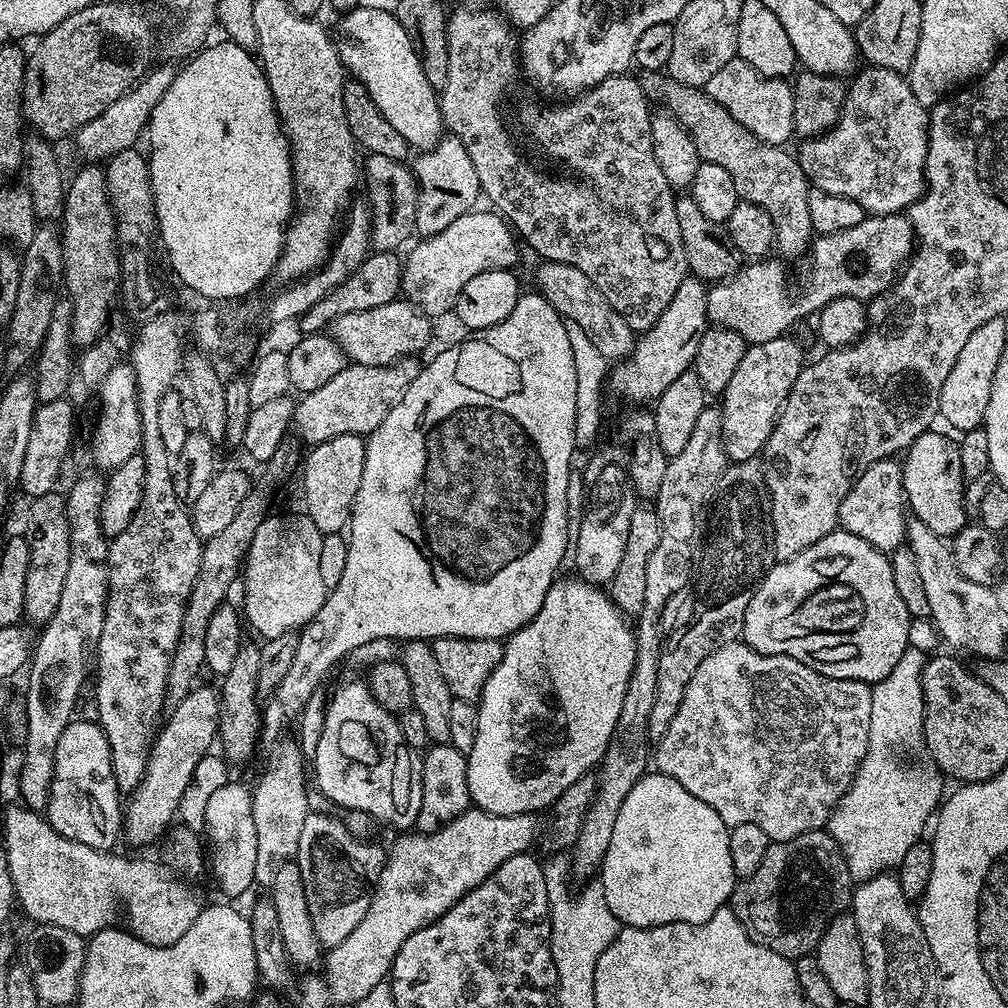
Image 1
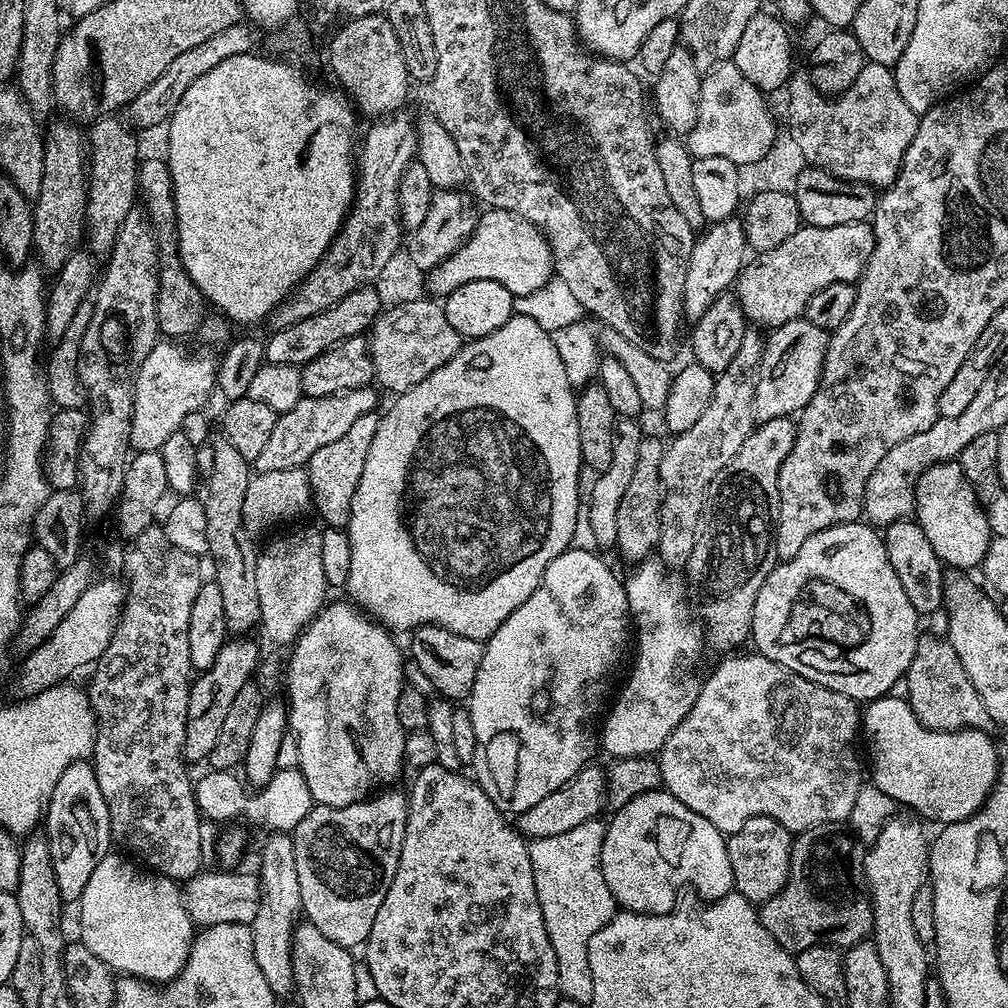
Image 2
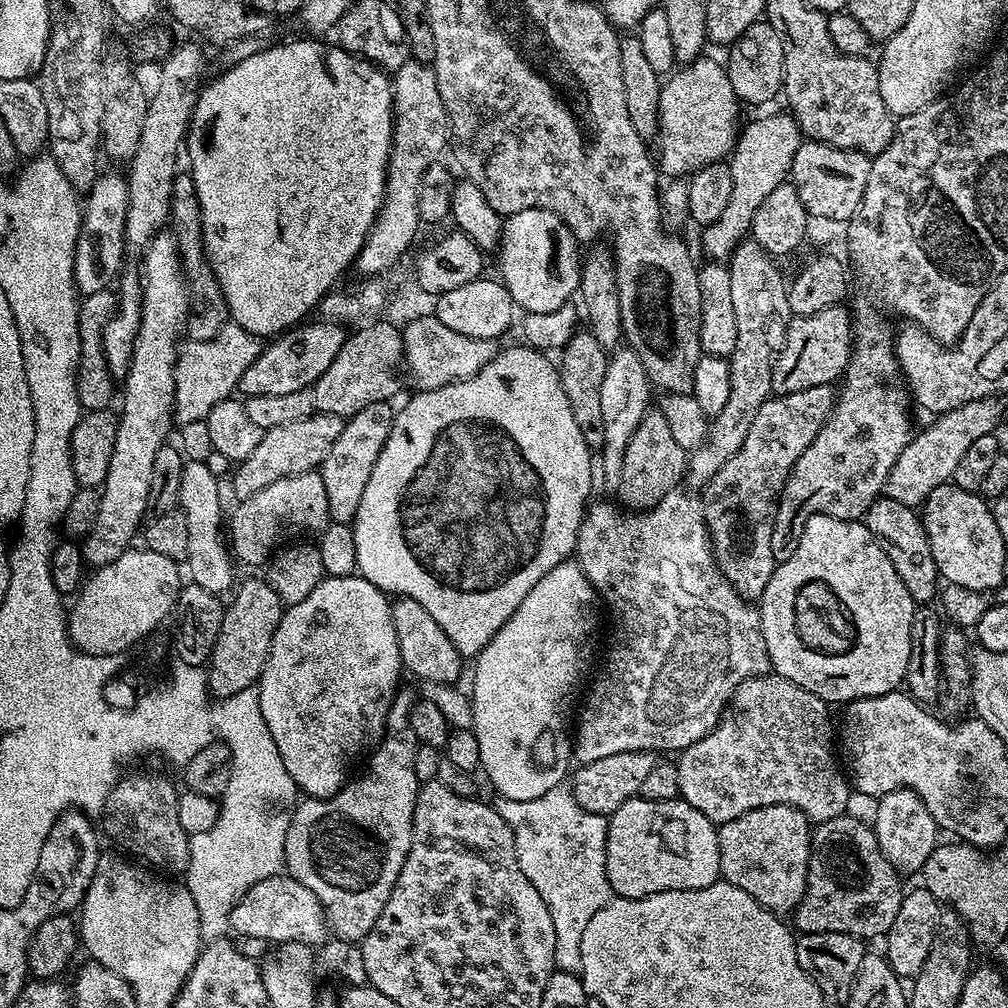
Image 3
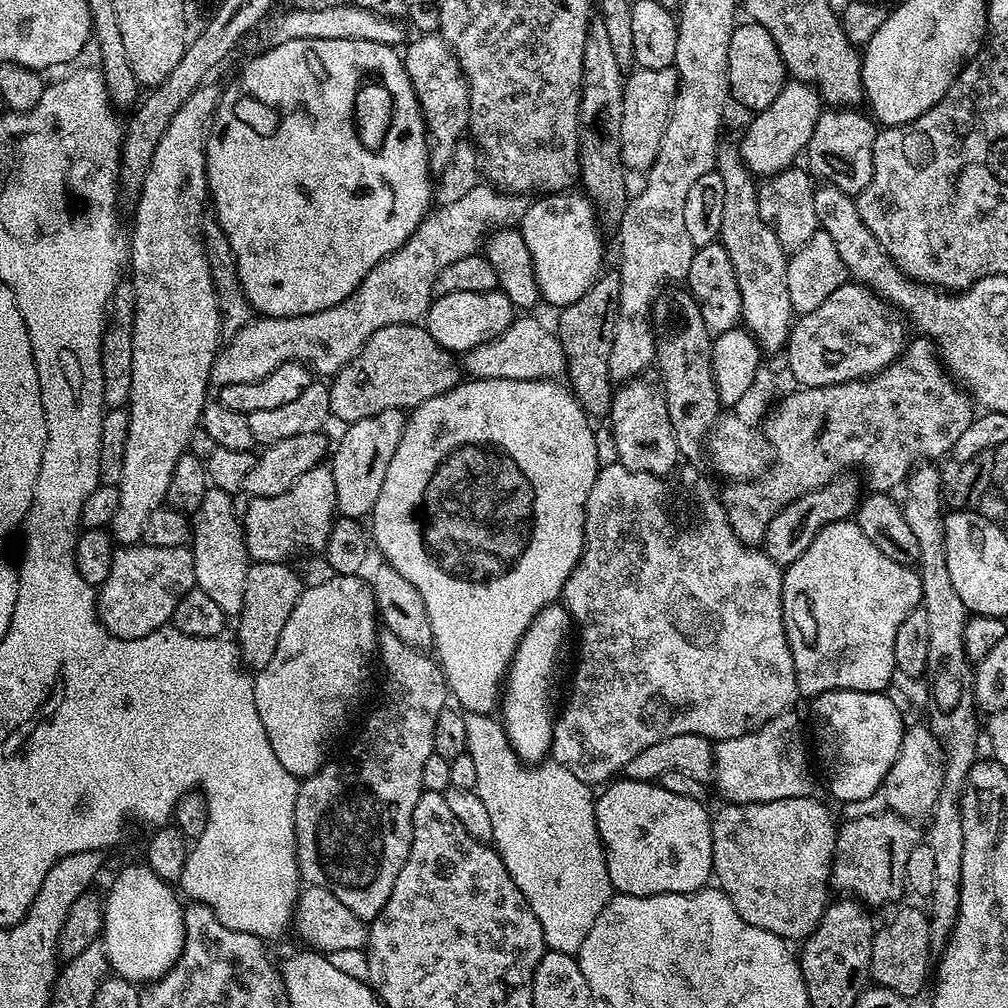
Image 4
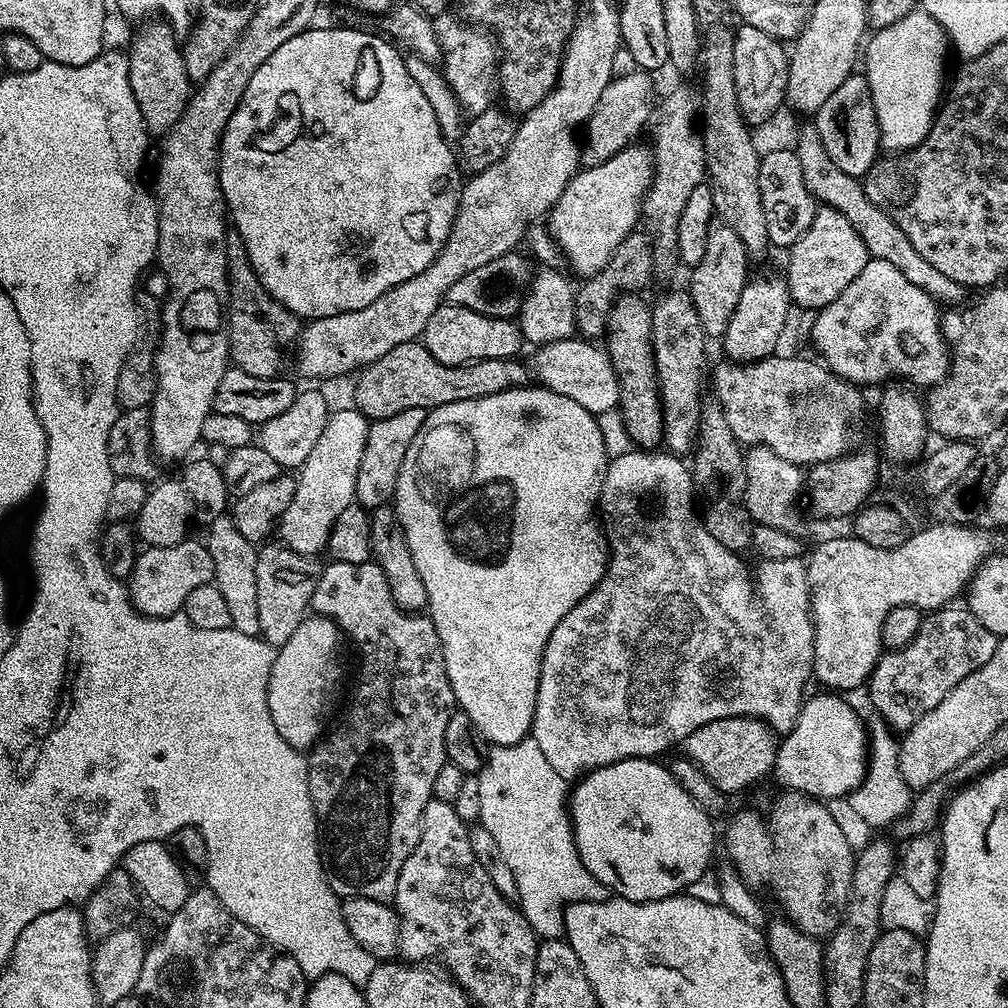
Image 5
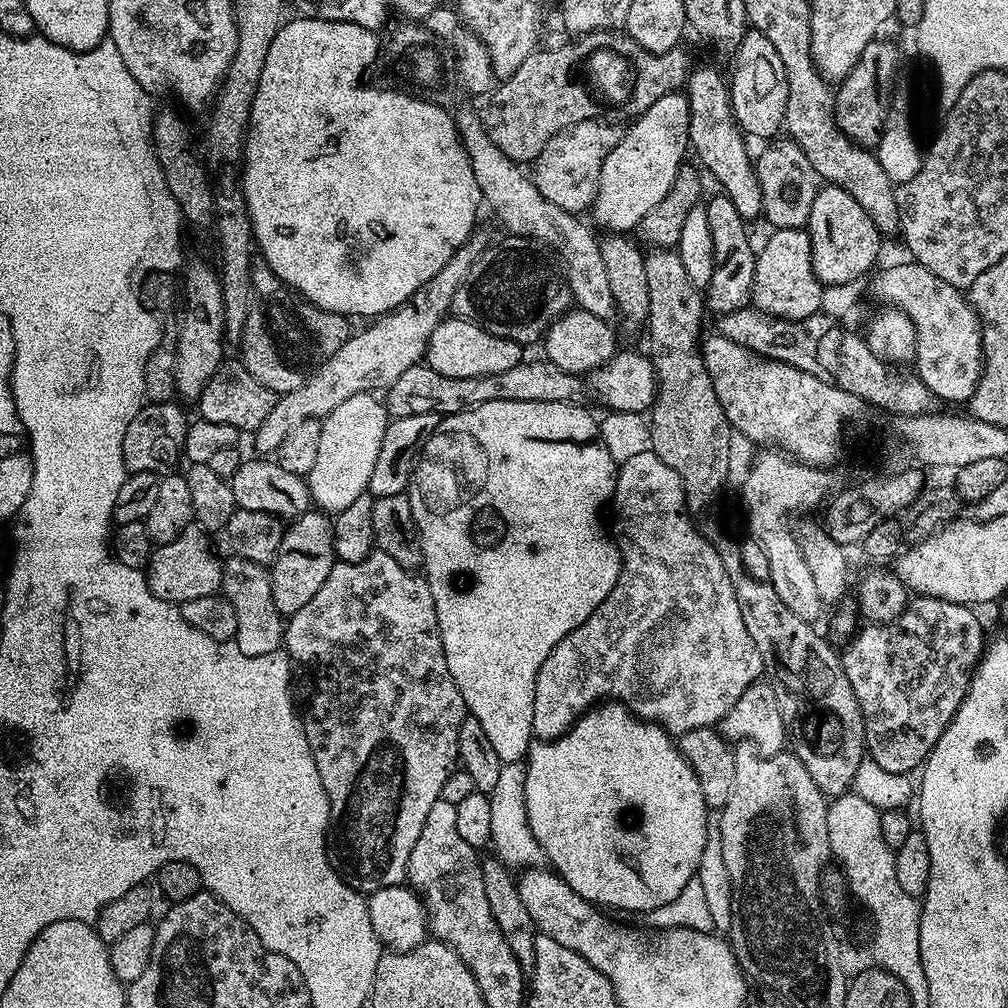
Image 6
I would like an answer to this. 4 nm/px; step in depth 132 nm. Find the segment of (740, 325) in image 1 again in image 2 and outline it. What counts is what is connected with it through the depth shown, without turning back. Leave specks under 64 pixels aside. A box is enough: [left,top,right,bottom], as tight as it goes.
[734,222,875,330]

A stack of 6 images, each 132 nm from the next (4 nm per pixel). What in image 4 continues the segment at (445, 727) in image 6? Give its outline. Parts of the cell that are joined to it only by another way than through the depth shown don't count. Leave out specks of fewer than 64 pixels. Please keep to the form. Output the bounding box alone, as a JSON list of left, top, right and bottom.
[294,631,450,922]

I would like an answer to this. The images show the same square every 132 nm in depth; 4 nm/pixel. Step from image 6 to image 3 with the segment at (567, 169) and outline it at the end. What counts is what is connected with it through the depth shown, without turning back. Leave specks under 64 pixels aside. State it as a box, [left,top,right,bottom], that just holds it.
[658,58,742,178]

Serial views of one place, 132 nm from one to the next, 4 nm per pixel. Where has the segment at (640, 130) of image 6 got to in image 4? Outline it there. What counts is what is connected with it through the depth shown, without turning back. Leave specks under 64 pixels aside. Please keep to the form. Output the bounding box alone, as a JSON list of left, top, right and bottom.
[518,191,604,310]

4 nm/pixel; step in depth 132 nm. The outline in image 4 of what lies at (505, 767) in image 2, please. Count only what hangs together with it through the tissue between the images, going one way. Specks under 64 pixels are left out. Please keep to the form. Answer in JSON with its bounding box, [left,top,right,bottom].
[502,602,570,762]

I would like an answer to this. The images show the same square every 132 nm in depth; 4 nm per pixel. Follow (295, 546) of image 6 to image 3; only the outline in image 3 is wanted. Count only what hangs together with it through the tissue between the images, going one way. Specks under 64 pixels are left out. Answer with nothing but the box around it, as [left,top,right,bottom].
[206,579,286,698]

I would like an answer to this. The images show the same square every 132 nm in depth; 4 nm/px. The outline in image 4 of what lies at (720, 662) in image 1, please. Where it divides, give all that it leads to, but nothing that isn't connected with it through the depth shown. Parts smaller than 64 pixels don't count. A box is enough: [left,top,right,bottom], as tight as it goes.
[714,710,813,804]

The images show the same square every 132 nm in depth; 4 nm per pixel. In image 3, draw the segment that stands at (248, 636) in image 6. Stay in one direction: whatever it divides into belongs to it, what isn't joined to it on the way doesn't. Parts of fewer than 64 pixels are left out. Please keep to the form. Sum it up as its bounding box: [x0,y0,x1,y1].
[178,461,234,594]

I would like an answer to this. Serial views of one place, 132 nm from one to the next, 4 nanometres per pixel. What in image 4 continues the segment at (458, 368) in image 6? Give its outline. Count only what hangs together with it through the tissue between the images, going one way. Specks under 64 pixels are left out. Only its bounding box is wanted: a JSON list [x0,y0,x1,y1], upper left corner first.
[426,291,514,354]

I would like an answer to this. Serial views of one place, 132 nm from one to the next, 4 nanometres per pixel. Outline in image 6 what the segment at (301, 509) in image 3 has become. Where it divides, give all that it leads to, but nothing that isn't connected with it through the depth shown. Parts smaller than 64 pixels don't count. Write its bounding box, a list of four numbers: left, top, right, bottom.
[306,392,390,514]

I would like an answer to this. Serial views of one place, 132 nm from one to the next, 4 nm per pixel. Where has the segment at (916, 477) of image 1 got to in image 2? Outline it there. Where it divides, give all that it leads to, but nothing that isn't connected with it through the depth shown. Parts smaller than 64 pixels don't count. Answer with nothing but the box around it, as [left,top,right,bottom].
[914,459,993,570]

